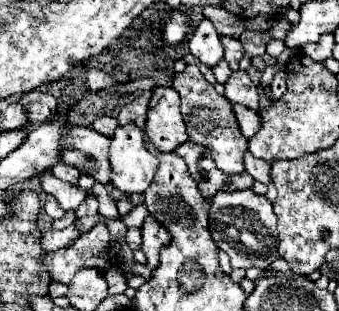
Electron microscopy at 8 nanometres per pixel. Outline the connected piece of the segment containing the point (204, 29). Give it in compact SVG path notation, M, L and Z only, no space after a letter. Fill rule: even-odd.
M202 20L194 34L188 40L190 52L206 66L214 68L222 60L222 44L218 40L218 32L210 20Z

